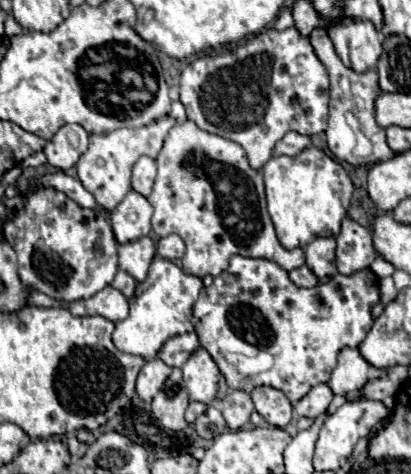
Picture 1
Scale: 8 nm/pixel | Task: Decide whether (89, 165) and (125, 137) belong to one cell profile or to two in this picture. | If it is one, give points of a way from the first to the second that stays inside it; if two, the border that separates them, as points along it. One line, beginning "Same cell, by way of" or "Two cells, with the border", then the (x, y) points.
Same cell, by way of (92, 159)

